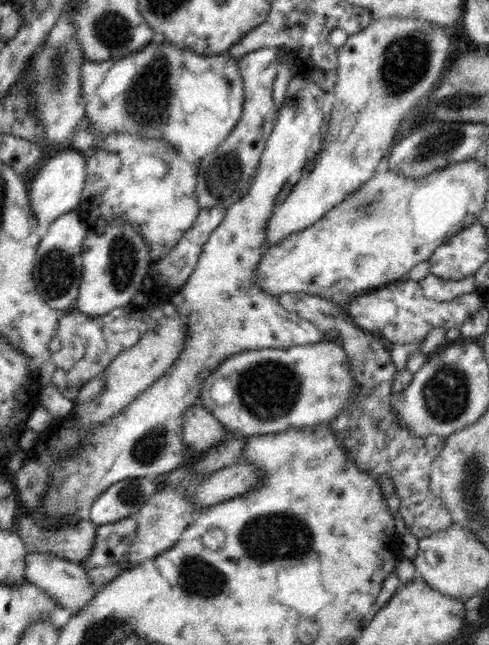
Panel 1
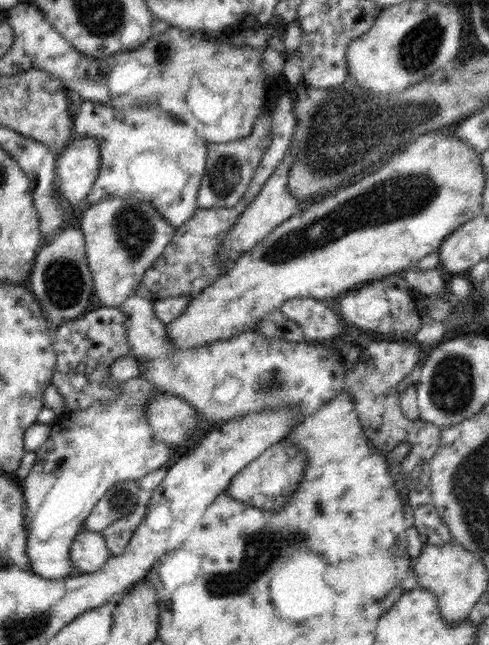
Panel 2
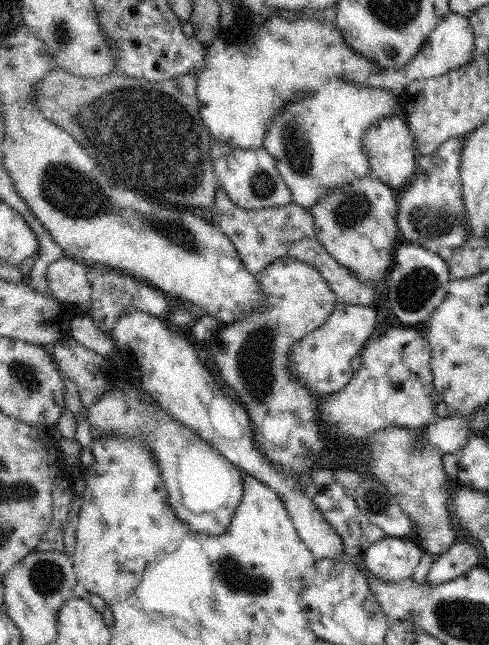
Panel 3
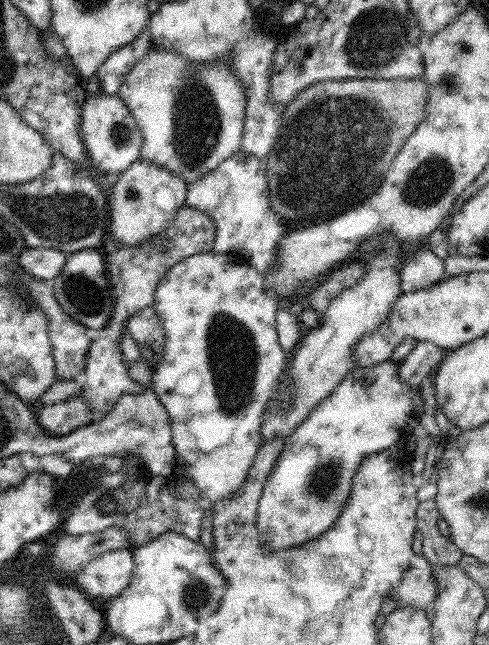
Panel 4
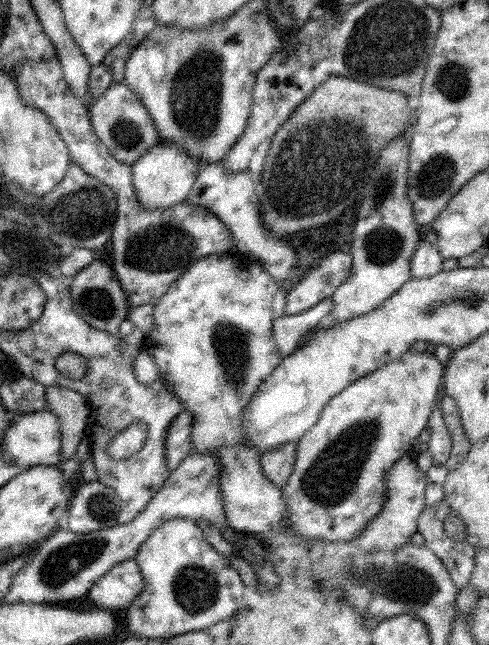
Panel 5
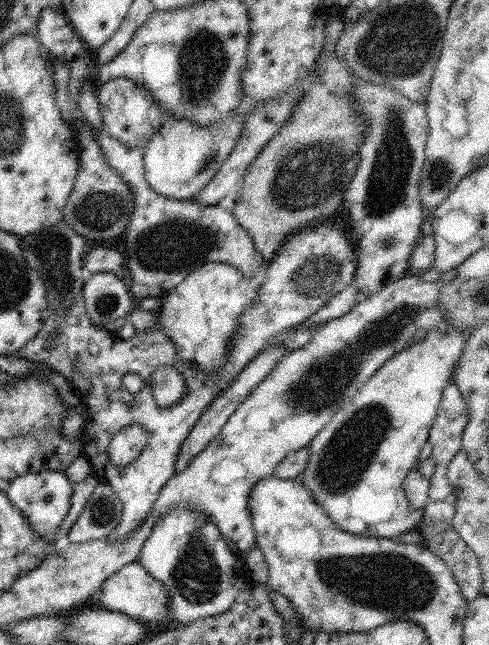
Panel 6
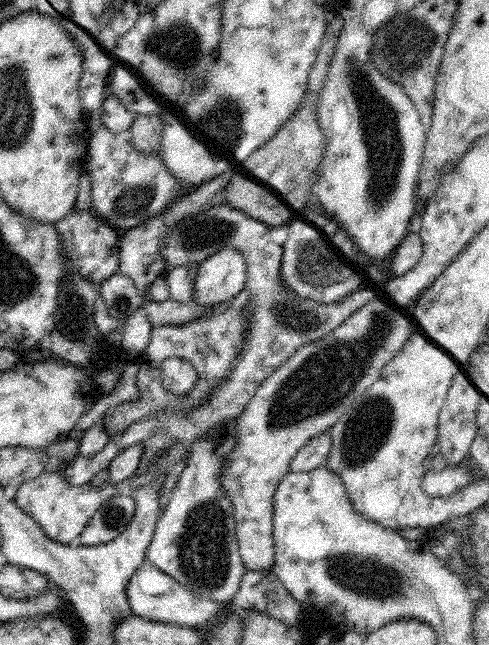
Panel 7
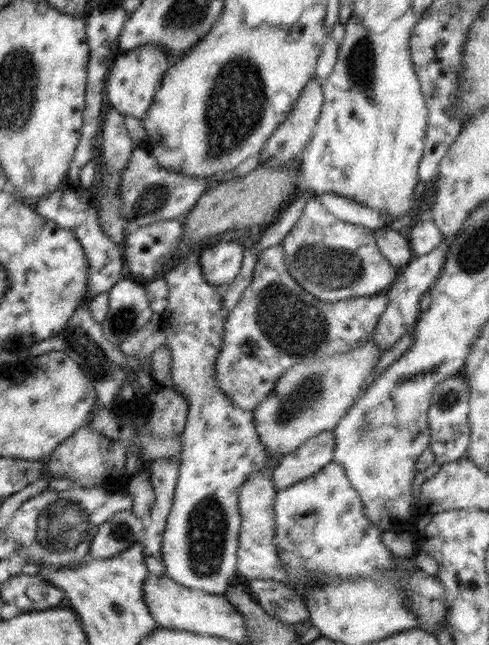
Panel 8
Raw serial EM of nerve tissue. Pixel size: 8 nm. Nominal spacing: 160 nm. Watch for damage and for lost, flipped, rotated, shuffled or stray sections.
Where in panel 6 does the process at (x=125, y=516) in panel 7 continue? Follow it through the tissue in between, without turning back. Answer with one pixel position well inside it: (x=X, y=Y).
(x=103, y=512)

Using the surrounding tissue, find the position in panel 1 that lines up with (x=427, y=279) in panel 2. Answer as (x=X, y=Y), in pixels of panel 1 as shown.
(x=427, y=279)

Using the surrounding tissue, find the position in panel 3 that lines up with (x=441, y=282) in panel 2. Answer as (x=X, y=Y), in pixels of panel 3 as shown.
(x=47, y=282)

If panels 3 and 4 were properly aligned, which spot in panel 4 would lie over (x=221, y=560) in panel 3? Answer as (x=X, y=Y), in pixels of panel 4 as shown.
(x=267, y=560)

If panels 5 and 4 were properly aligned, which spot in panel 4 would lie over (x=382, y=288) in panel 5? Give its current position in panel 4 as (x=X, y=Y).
(x=382, y=288)

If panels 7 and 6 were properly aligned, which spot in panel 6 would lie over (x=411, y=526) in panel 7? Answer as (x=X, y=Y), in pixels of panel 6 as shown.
(x=405, y=532)

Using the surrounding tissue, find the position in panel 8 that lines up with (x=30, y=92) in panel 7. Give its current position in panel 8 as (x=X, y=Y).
(x=27, y=95)

